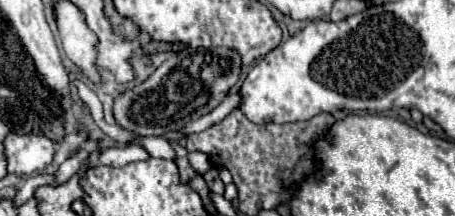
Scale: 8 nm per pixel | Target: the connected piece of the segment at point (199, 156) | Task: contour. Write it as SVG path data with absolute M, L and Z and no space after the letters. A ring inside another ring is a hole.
M199 150L197 152L189 152L189 162L191 162L193 170L199 172L199 174L205 174L209 168L213 168L209 156L205 152L199 152Z

